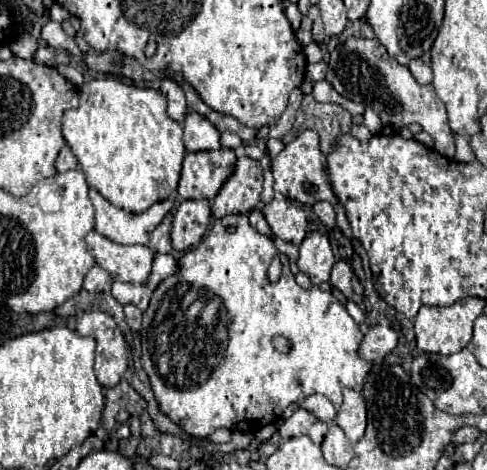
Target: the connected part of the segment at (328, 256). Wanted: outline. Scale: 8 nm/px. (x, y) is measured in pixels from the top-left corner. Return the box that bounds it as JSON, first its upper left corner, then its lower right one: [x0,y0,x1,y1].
[297,232,335,284]

